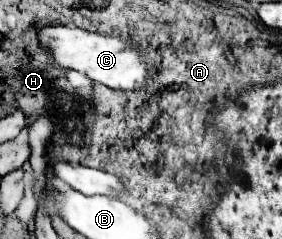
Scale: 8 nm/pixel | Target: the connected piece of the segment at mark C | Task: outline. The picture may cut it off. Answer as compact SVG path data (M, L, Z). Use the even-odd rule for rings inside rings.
M57 25L57 27L39 29L37 39L39 45L53 57L53 61L59 67L75 69L87 75L95 83L103 83L111 89L127 91L127 89L139 89L147 81L147 69L143 57L129 41L123 41L121 37L109 37L109 35L89 33L79 27Z

